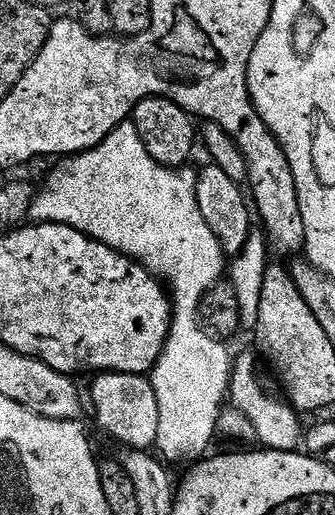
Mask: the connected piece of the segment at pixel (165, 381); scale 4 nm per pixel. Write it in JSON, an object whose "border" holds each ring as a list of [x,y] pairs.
{"border":[[[133,120],[116,127],[116,131],[112,131],[112,135],[108,135],[96,148],[59,160],[55,165],[58,166],[51,171],[46,186],[37,190],[34,202],[30,205],[29,220],[72,227],[90,240],[112,247],[123,257],[131,257],[168,286],[172,298],[170,334],[152,370],[156,403],[160,403],[160,431],[156,449],[167,462],[193,462],[207,452],[205,449],[216,438],[218,421],[222,418],[224,408],[222,400],[227,400],[232,376],[227,346],[211,337],[198,318],[204,295],[215,283],[223,280],[228,269],[228,258],[222,252],[216,235],[212,235],[208,223],[204,223],[204,215],[200,215],[200,203],[196,203],[198,174],[190,167],[169,169],[156,163],[156,159],[148,155],[148,147],[144,147],[140,131],[136,131]]]}

